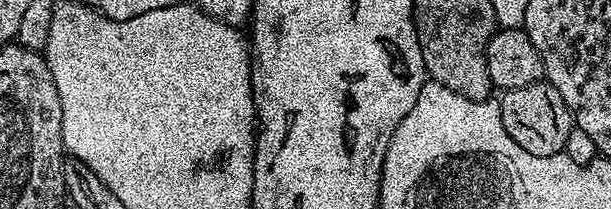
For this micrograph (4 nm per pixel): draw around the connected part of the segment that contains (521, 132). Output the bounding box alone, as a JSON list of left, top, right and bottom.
[501,83,576,157]

